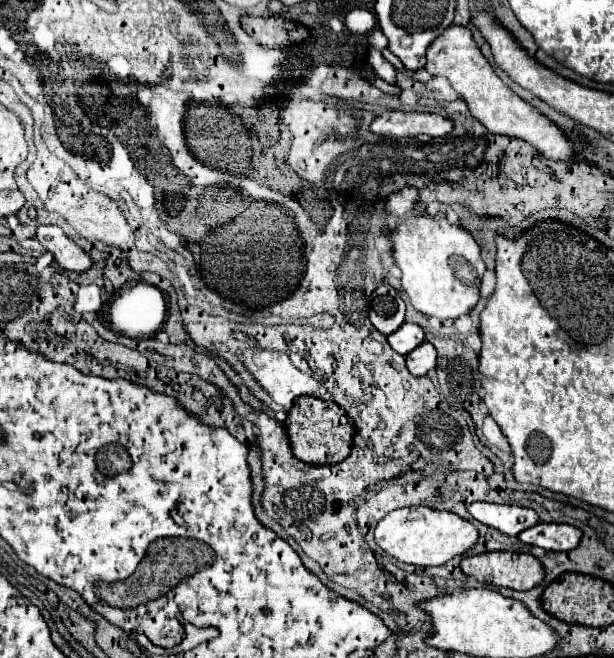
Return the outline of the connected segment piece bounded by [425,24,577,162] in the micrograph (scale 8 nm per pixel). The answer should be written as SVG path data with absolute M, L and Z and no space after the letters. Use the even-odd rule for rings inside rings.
M449 26L445 34L435 38L435 42L429 44L427 50L427 64L425 70L431 76L445 76L453 90L461 94L469 106L469 112L491 132L491 134L501 134L509 138L523 140L531 144L537 152L541 152L545 158L555 160L555 162L569 162L577 158L573 150L573 142L563 130L549 120L545 114L541 114L535 106L519 98L509 86L503 84L503 80L495 74L487 58L481 54L477 48L471 32L465 26Z

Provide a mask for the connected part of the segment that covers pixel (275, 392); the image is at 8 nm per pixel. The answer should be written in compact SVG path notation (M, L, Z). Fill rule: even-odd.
M251 348L251 350L245 350L239 356L239 360L253 374L253 378L257 378L257 382L271 394L271 398L277 404L281 404L287 412L291 410L293 402L299 396L315 396L315 398L321 398L321 400L329 400L331 398L331 394L327 392L327 388L321 382L317 382L315 378L311 378L305 372L297 370L283 352L273 352L273 350L265 350L265 348Z

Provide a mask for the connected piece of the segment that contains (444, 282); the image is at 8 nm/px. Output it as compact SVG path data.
M405 186L401 192L393 192L385 198L385 212L395 220L389 232L393 258L403 272L401 286L413 308L421 314L437 316L439 320L453 320L469 314L479 302L479 284L485 274L485 264L479 256L477 242L465 228L451 224L445 216L437 218L417 208L417 192L415 186Z

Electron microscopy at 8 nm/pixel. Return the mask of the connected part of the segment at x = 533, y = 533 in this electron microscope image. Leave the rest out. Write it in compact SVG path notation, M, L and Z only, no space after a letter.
M539 522L529 530L523 530L519 534L519 540L525 544L541 546L545 550L553 552L567 552L579 546L581 542L581 530L569 524L545 524Z

